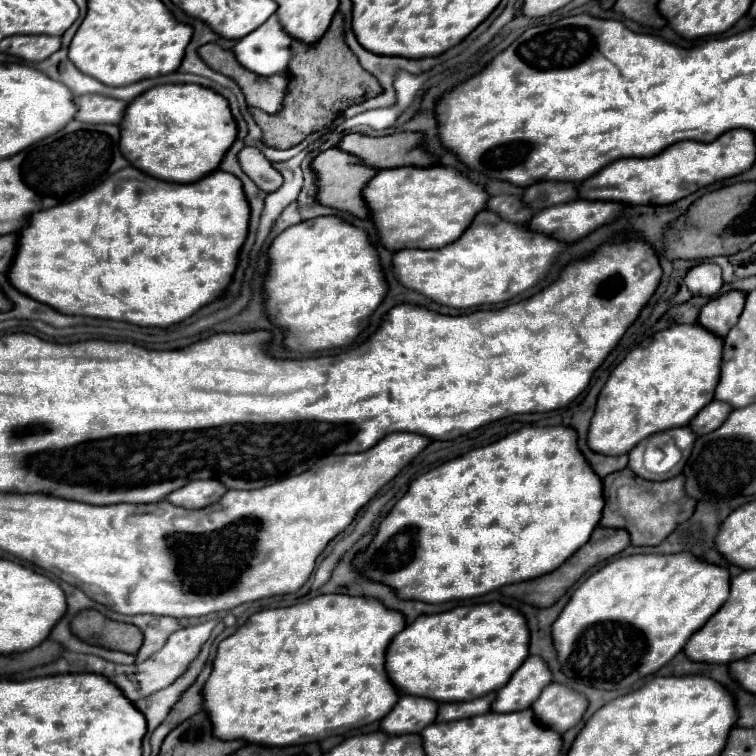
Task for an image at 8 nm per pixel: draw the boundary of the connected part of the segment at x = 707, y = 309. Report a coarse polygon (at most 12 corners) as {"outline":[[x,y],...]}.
{"outline":[[742,292],[710,300],[698,324],[724,338],[744,308]]}

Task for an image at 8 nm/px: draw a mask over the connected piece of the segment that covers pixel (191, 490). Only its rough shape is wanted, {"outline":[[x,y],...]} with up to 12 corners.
{"outline":[[194,480],[172,492],[168,502],[206,508],[228,488],[220,480]]}

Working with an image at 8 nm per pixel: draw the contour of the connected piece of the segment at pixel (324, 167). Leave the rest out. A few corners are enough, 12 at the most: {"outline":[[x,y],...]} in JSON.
{"outline":[[338,148],[310,168],[322,206],[368,218],[362,188],[376,172]]}

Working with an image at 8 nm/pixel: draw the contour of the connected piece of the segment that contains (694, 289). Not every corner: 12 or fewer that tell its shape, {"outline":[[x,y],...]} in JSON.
{"outline":[[698,264],[684,278],[696,296],[714,296],[724,280],[718,264]]}

